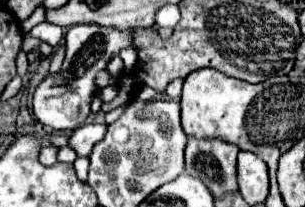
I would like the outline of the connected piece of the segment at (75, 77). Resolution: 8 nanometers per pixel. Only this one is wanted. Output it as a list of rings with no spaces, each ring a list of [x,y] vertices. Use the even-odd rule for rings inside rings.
[[[72,25],[66,33],[66,57],[64,57],[64,71],[58,75],[48,75],[34,93],[34,115],[36,119],[52,127],[56,131],[74,131],[80,127],[90,115],[90,103],[96,91],[94,77],[98,71],[106,69],[106,65],[120,53],[120,49],[132,45],[132,31],[118,31],[108,29],[102,25]]]

